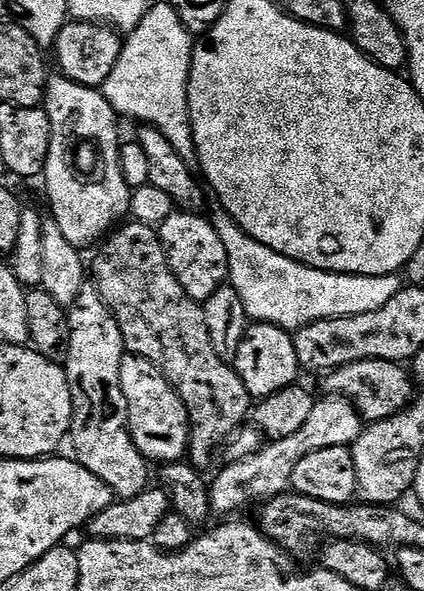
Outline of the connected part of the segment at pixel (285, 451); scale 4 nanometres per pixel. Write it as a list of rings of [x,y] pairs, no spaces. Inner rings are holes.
[[[325,394],[317,400],[309,420],[291,437],[271,440],[250,457],[229,462],[209,486],[212,498],[212,510],[217,516],[232,517],[235,511],[248,507],[251,503],[259,504],[274,496],[285,494],[292,484],[294,468],[309,453],[320,449],[335,447],[351,447],[365,429],[365,422],[360,418],[359,411],[349,399],[340,395]]]

